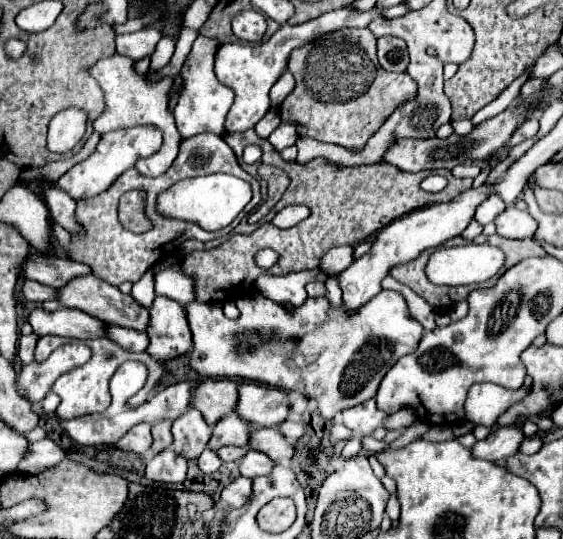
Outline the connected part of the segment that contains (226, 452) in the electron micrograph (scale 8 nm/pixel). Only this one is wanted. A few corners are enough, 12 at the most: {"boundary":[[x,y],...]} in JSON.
{"boundary":[[225,445],[217,449],[223,461],[239,461],[249,447]]}

